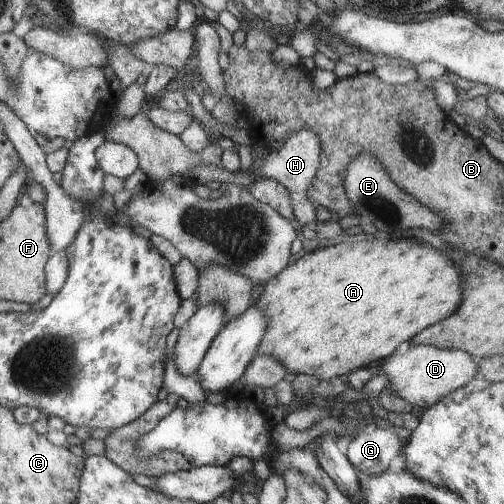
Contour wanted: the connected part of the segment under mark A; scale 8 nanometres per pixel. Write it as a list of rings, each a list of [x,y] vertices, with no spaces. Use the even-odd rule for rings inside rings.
[[[386,235],[380,237],[370,237],[355,243],[339,243],[325,247],[321,250],[315,250],[304,255],[294,263],[290,263],[280,274],[271,278],[260,297],[254,302],[255,307],[263,311],[267,318],[265,333],[263,334],[260,346],[258,346],[258,355],[271,355],[276,361],[281,362],[288,373],[306,374],[308,376],[322,379],[323,381],[332,380],[334,377],[342,377],[358,370],[358,368],[370,367],[370,364],[376,360],[385,359],[388,355],[394,353],[396,347],[406,340],[410,340],[421,330],[448,318],[458,307],[461,301],[463,290],[462,282],[466,282],[466,277],[459,270],[457,262],[450,261],[442,255],[440,250],[432,248],[426,243],[416,242],[415,239],[397,239],[398,242],[392,242],[392,238]]]

